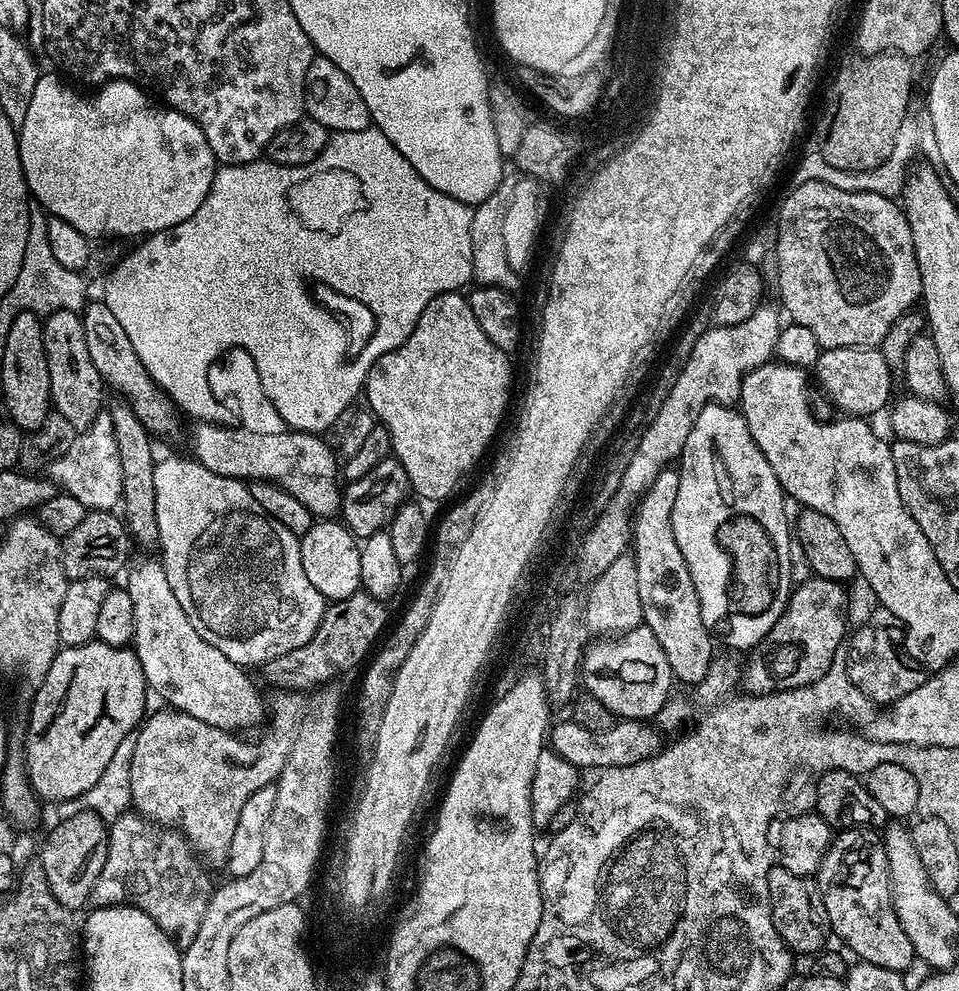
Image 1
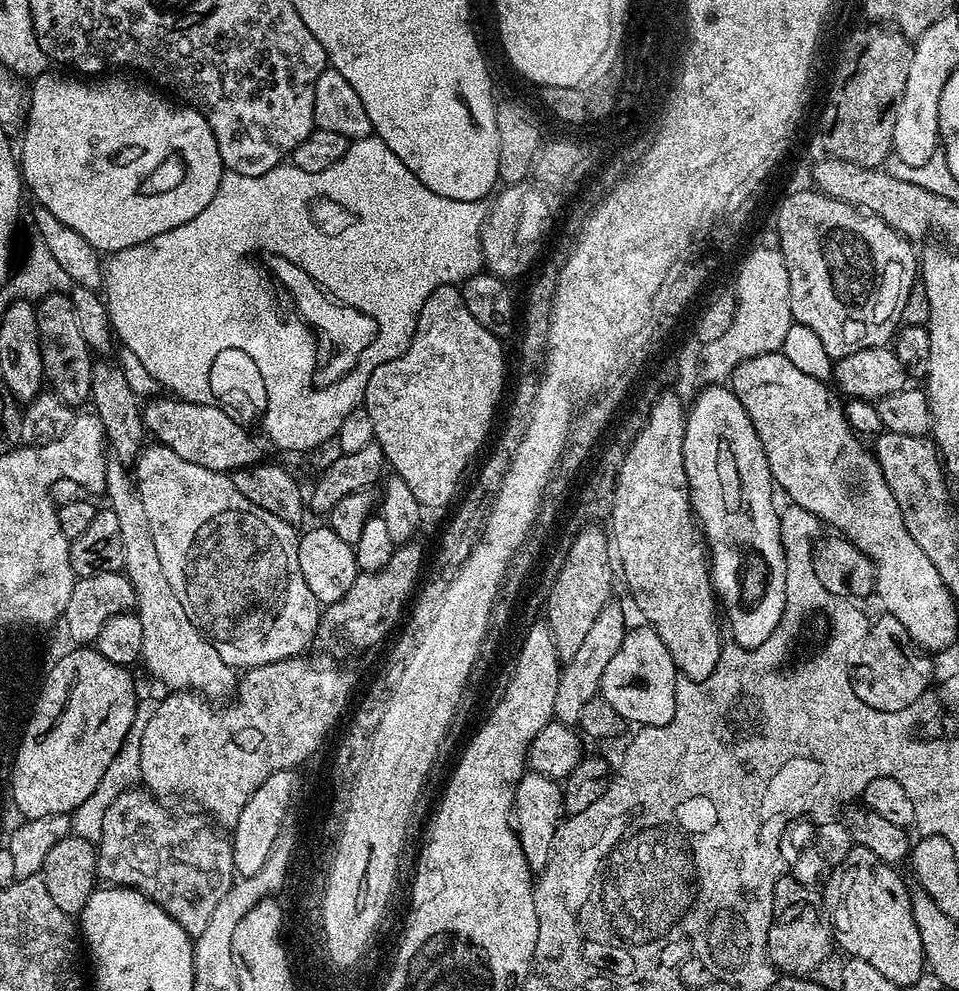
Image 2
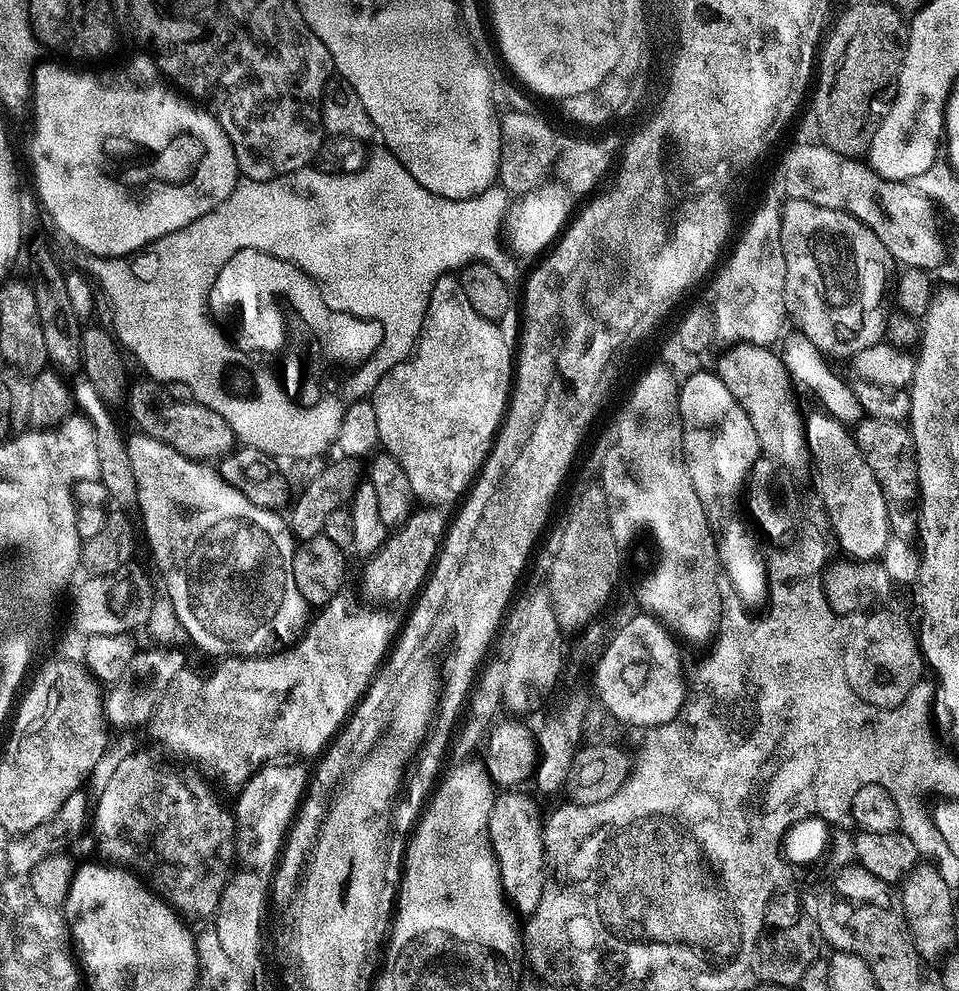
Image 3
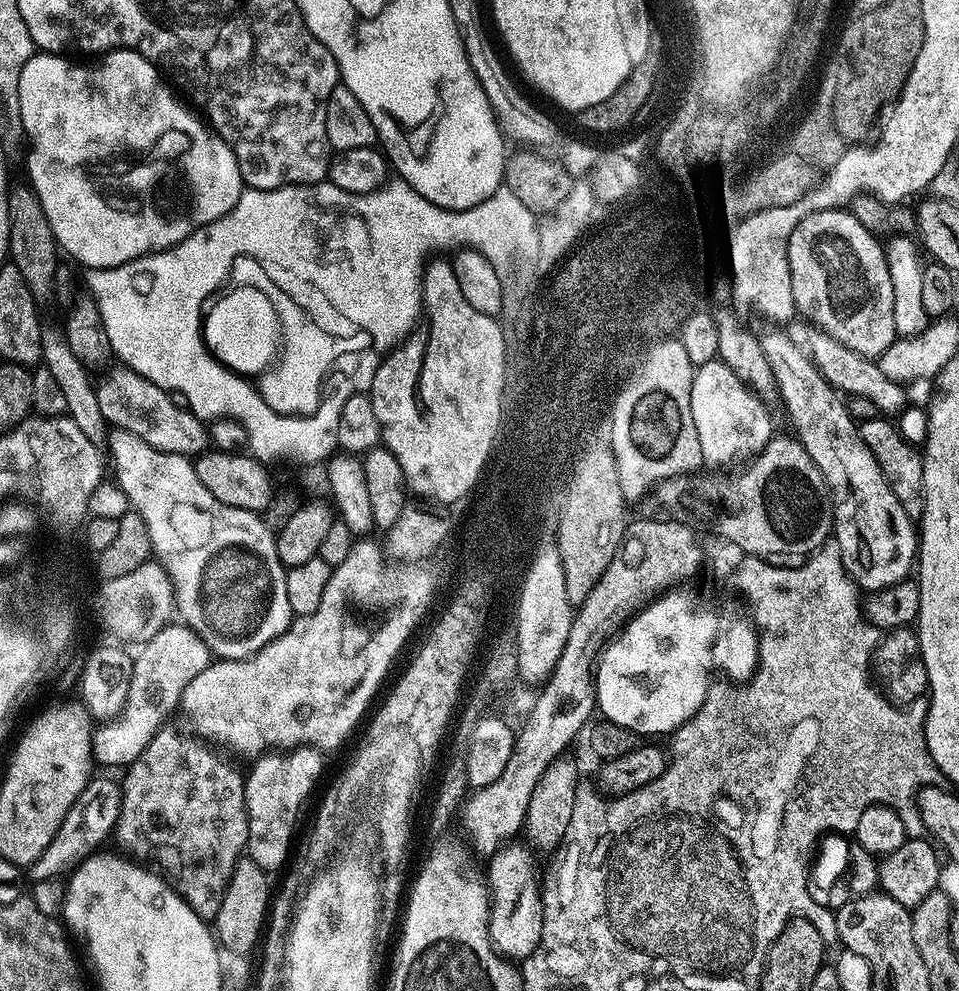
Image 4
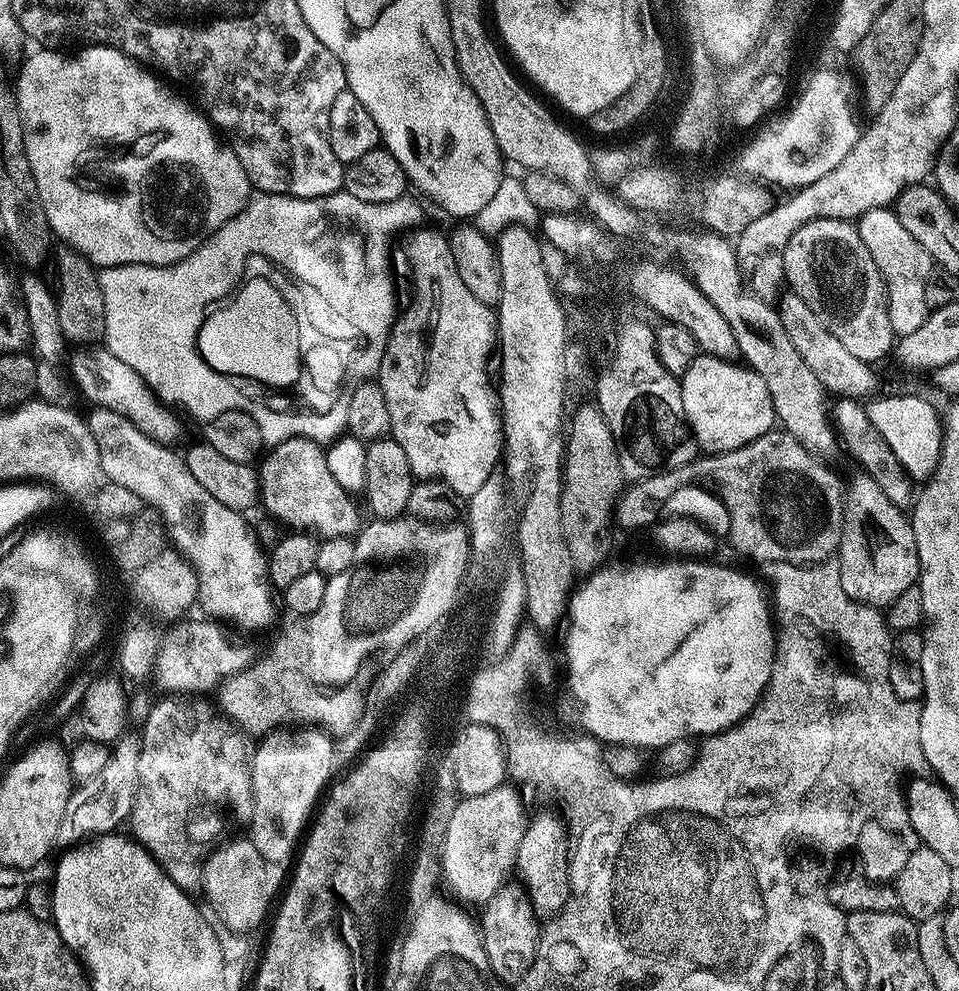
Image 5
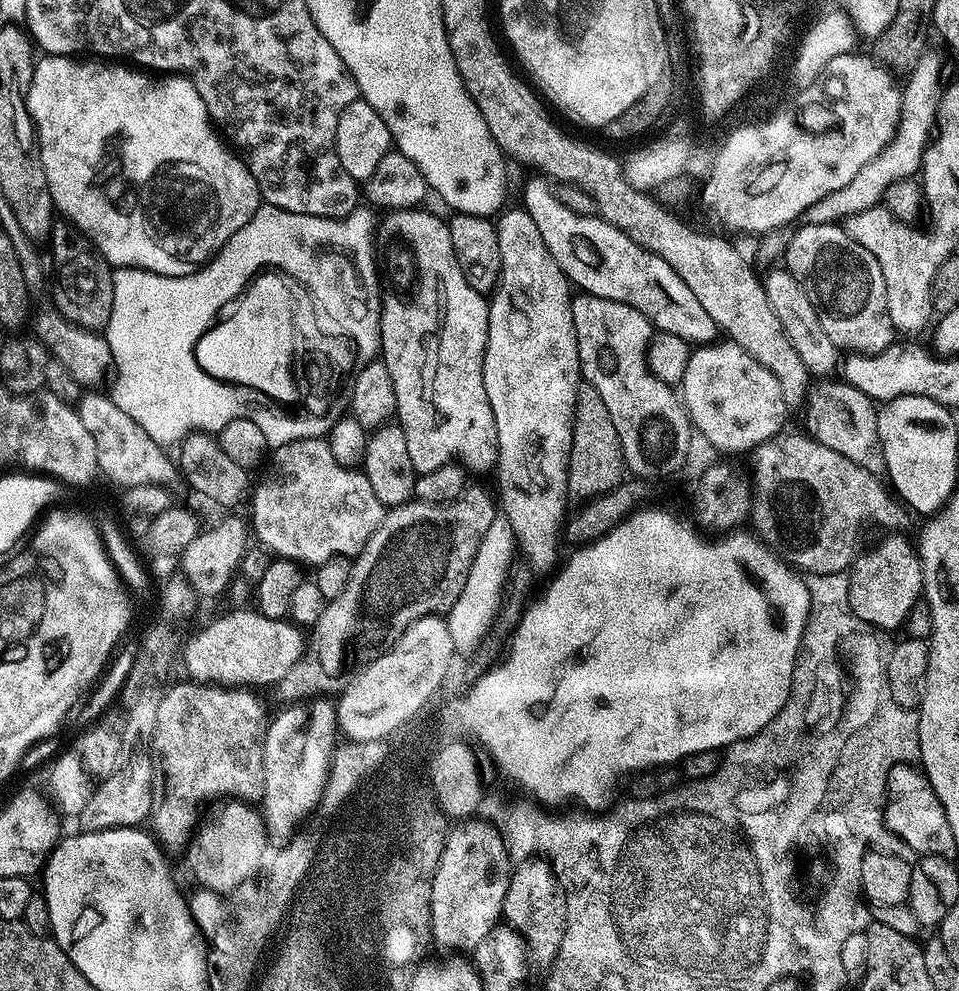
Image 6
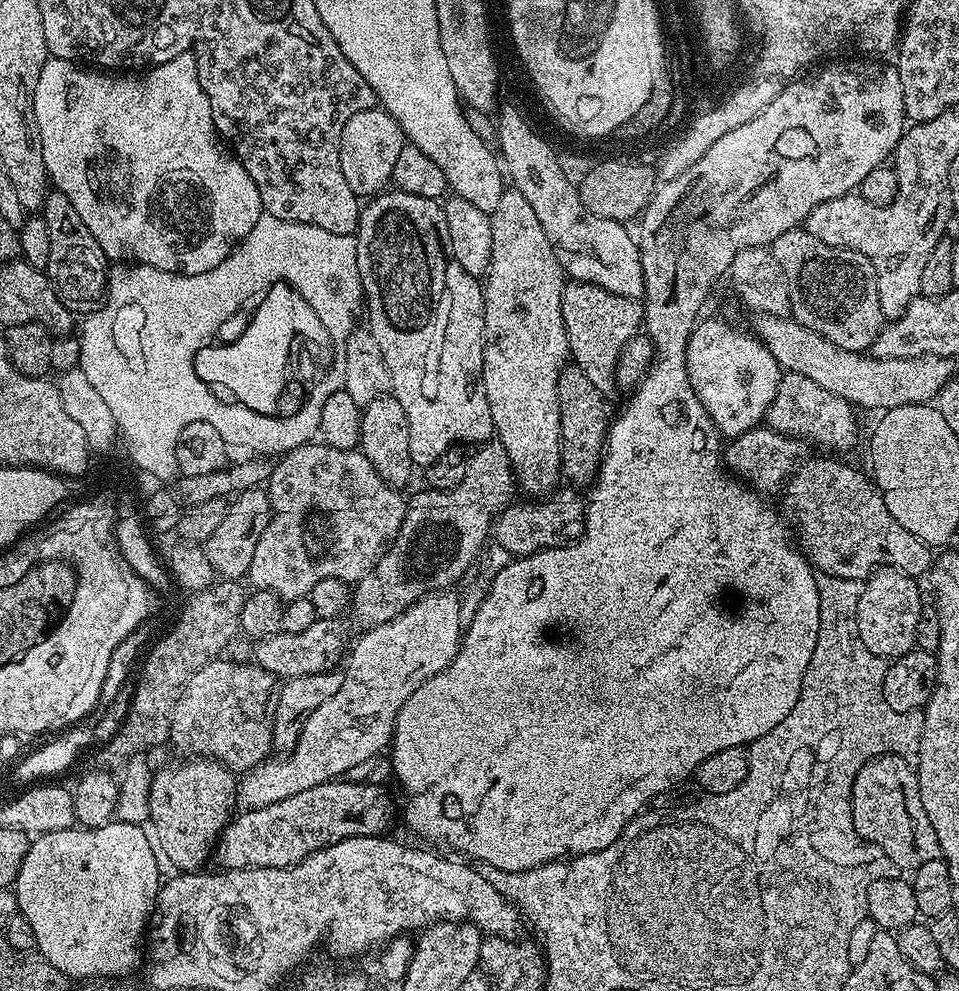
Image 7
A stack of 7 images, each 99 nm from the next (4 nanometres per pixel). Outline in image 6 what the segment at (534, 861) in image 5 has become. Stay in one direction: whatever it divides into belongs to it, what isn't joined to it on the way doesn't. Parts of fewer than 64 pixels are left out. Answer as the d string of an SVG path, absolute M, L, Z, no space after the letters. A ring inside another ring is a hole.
M534 862L521 863L511 873L508 882L508 893L504 899L503 919L507 927L524 940L524 950L528 964L533 968L551 969L556 955L565 947L564 934L569 931L563 895L558 891L553 869Z

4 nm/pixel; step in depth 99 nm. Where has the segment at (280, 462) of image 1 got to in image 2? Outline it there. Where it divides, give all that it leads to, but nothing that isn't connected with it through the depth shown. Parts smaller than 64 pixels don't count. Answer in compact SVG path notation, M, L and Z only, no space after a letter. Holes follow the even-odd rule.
M179 398L168 399L172 400L152 400L149 404L143 405L144 426L149 437L160 436L159 443L165 448L174 450L178 458L225 474L231 474L238 468L249 468L251 464L261 459L259 446L248 437L247 430L243 428L245 425L236 416L228 416L214 405L198 405Z

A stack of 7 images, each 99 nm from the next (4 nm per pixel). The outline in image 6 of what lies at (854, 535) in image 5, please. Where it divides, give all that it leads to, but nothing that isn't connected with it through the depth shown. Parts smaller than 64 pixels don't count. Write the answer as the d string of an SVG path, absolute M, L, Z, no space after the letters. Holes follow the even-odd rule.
M890 534L877 548L857 555L856 563L848 576L848 601L852 613L869 628L892 634L895 628L903 629L911 608L920 599L924 590L924 575L915 547L903 540L903 535Z

